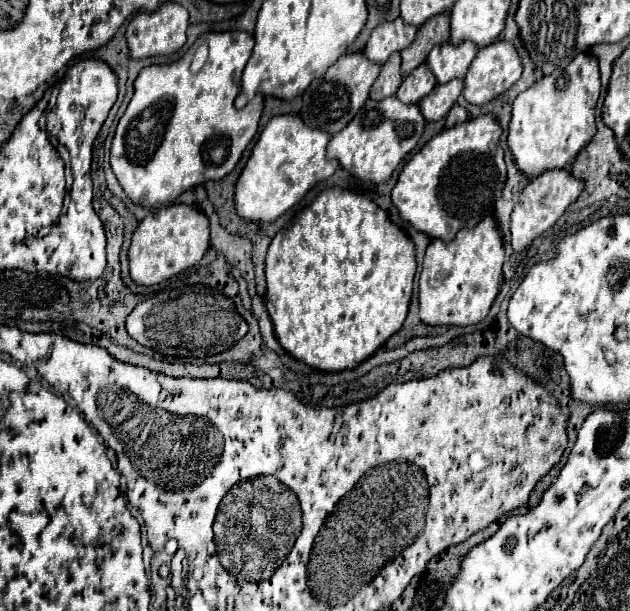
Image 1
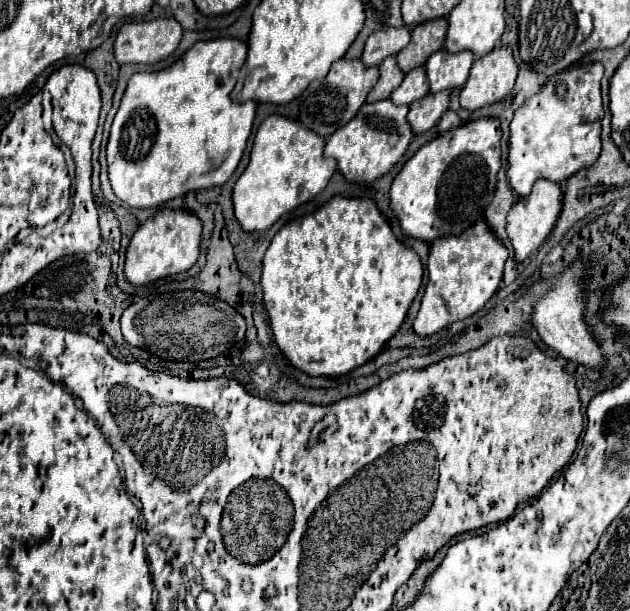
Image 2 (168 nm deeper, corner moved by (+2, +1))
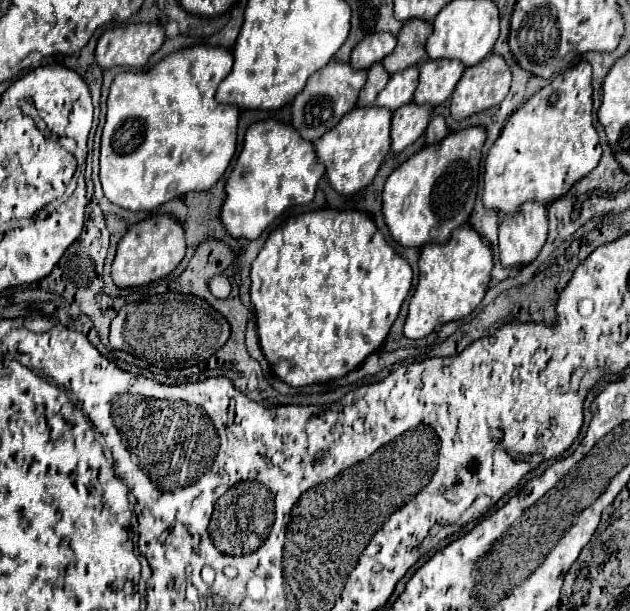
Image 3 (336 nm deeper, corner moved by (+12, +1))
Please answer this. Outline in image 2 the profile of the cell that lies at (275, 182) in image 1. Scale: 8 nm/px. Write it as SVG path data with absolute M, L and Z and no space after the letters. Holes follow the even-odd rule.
M270 115L262 121L250 151L250 163L234 185L234 215L242 229L262 231L272 227L284 213L310 201L322 191L336 171L334 159L324 159L324 139L300 121Z

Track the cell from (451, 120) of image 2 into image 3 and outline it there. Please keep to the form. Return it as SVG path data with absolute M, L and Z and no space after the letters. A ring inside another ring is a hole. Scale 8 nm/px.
M442 115L432 117L426 127L426 145L434 145L434 143L442 141L446 135L448 135L448 127L446 127L444 117Z

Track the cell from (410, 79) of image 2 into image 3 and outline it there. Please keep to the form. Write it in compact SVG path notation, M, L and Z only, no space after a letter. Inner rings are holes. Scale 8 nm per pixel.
M414 65L390 77L388 85L382 89L382 93L378 93L376 105L386 107L390 111L396 111L398 107L408 105L412 103L416 85L418 85L418 67Z

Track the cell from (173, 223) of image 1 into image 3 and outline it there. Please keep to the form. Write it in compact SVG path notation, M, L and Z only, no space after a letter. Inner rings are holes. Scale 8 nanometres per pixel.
M170 215L148 217L140 223L134 223L118 243L118 251L112 263L112 279L118 287L140 287L158 281L176 269L176 265L184 259L184 251L184 229L176 219Z

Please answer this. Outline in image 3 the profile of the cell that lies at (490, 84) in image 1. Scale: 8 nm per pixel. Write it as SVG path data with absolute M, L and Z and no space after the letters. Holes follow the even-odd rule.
M496 53L488 55L480 65L466 69L450 99L452 119L462 121L498 105L510 91L510 79L506 61Z

